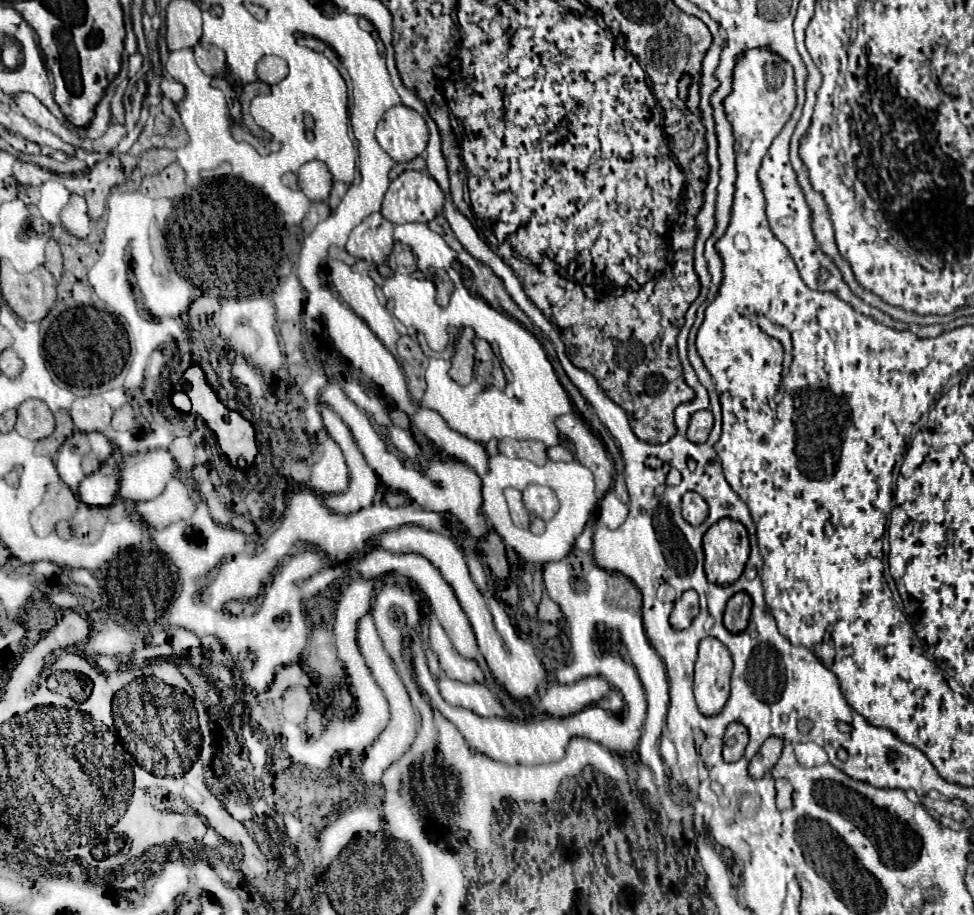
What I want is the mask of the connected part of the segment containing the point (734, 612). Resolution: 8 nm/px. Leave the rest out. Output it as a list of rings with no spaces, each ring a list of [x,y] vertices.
[[[736,593],[724,611],[724,627],[730,633],[742,633],[748,627],[750,621],[750,609],[752,609],[752,599],[746,593]]]

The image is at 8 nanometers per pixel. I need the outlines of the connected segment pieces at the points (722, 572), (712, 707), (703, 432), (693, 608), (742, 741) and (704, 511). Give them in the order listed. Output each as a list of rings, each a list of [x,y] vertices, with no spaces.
[[[720,519],[704,533],[706,577],[716,585],[732,585],[744,571],[750,545],[742,523],[734,519]]]
[[[704,637],[700,641],[694,675],[694,695],[702,715],[712,717],[722,711],[730,695],[730,675],[730,651],[718,639]]]
[[[708,409],[696,411],[688,425],[688,439],[692,443],[704,443],[712,431],[712,425],[714,425],[714,417]]]
[[[686,591],[676,603],[674,603],[674,611],[670,615],[670,625],[674,629],[688,629],[692,619],[698,615],[698,593],[696,591]]]
[[[730,723],[724,735],[724,761],[732,763],[738,761],[744,755],[744,749],[748,745],[748,729],[742,723]]]
[[[688,491],[682,497],[682,515],[690,525],[700,525],[708,517],[708,505],[698,493]]]

